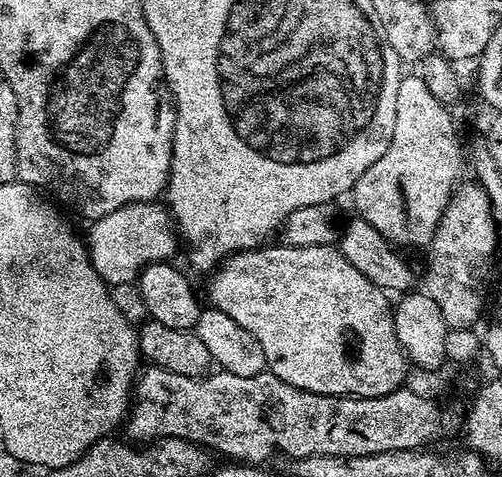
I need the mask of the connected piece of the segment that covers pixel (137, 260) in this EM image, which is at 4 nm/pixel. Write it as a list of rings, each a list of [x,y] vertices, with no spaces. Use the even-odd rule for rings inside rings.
[[[136,201],[96,218],[89,229],[87,256],[106,285],[116,287],[136,282],[141,270],[156,261],[169,261],[179,246],[179,234],[173,218],[164,204]],[[89,249],[89,250],[88,250]]]

